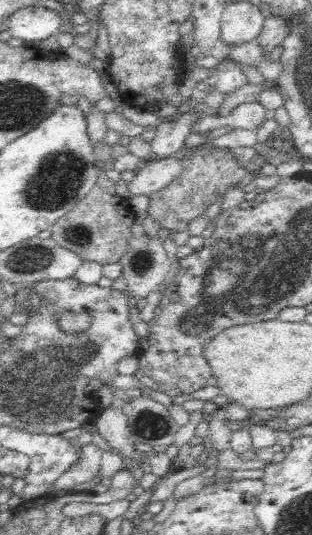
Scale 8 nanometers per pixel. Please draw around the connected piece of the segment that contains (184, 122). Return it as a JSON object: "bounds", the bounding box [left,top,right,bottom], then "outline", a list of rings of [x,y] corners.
{"bounds":[144,112,198,162],"outline":[[[189,112],[177,114],[173,122],[162,122],[157,125],[157,132],[150,141],[150,155],[144,159],[145,162],[164,159],[179,155],[184,151],[184,141],[190,135],[190,127],[198,119],[196,114]]]}

